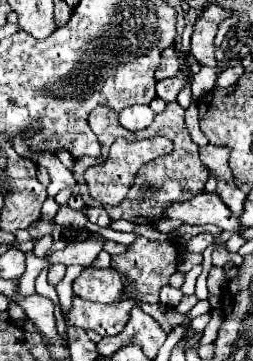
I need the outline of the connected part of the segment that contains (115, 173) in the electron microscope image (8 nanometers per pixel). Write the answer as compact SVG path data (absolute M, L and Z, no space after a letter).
M151 137L151 139L141 139L141 141L127 141L127 139L117 139L113 145L111 145L111 153L109 153L109 159L105 165L97 165L97 167L91 167L87 169L87 187L89 187L89 193L93 199L97 201L103 201L103 203L109 203L109 205L119 205L127 191L129 191L129 185L133 181L133 177L137 175L139 167L143 167L147 161L153 161L155 157L161 157L165 153L171 151L171 141L167 141L165 137Z

